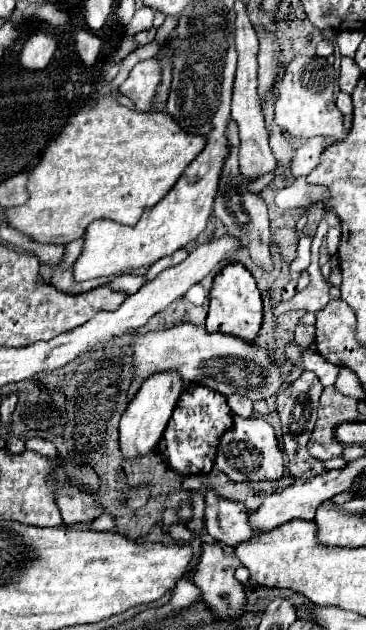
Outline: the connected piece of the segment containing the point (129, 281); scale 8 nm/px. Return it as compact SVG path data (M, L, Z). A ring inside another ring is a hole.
M119 276L113 282L109 282L115 290L125 290L127 294L135 294L143 284L147 282L145 276Z

